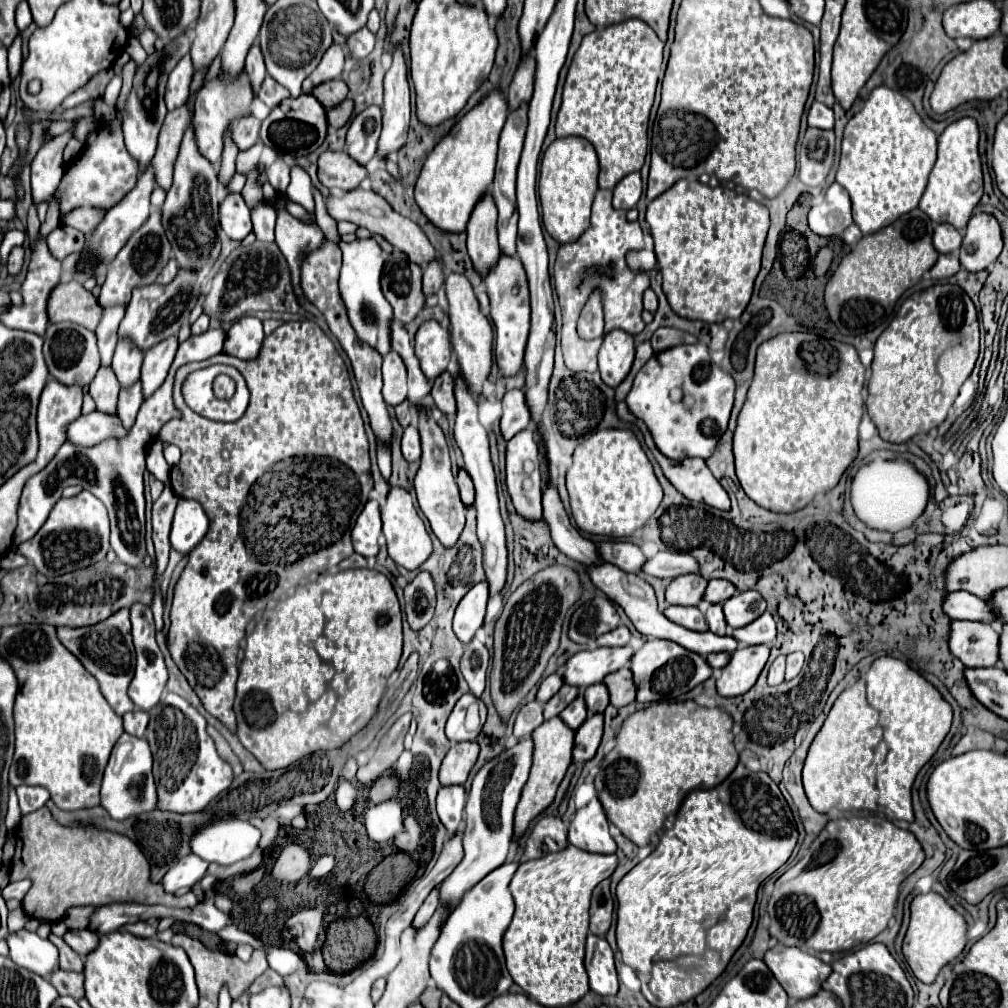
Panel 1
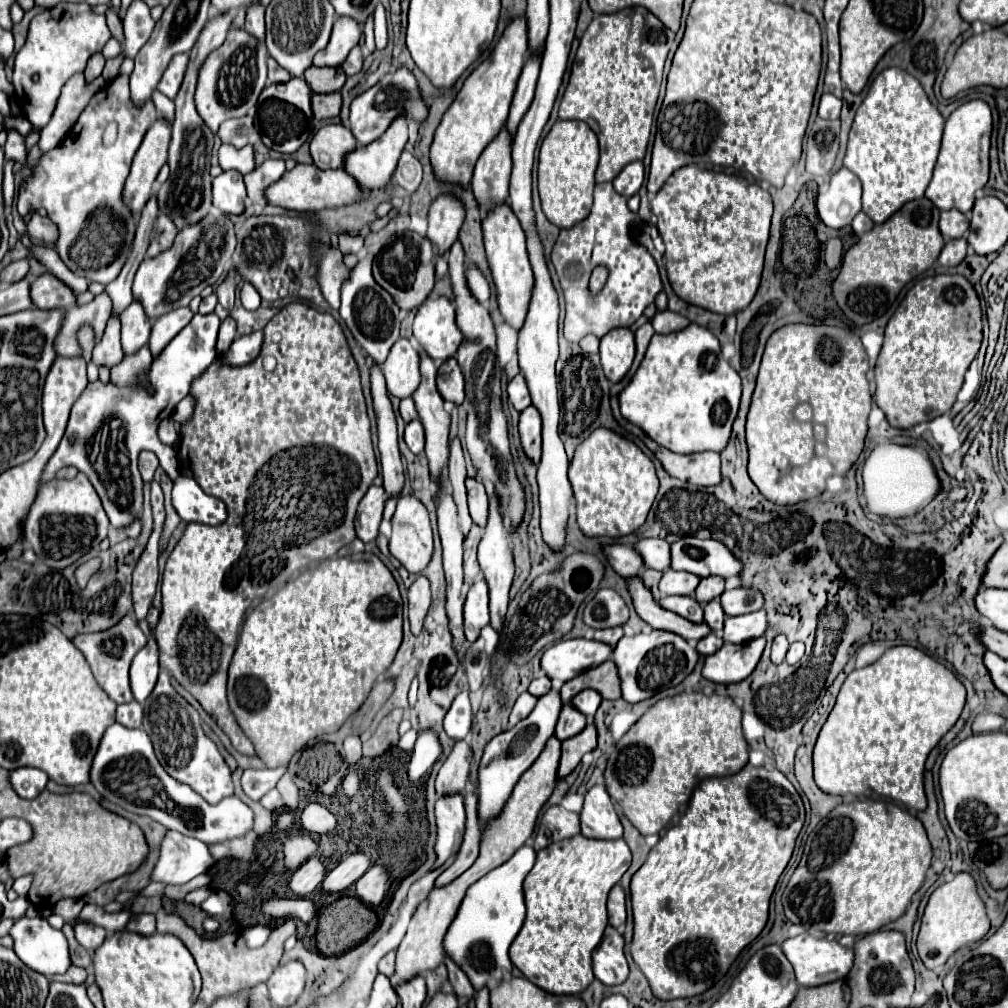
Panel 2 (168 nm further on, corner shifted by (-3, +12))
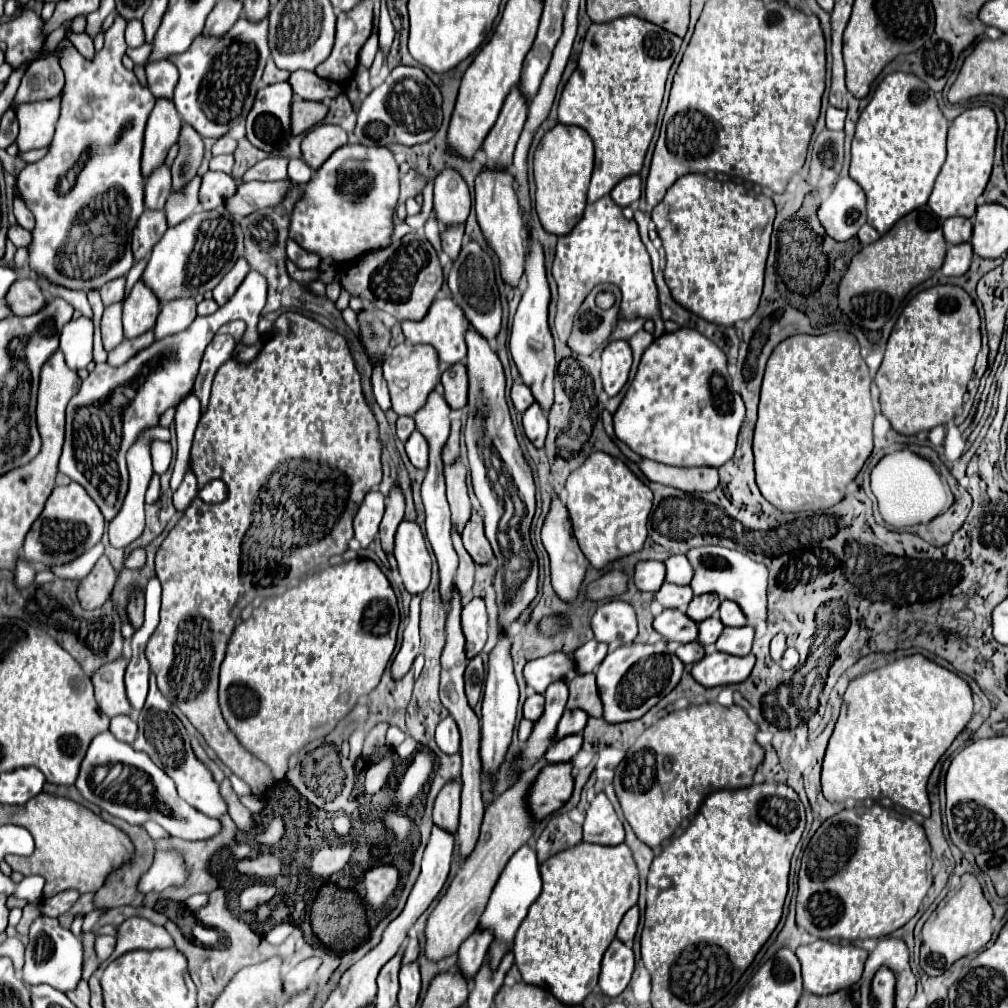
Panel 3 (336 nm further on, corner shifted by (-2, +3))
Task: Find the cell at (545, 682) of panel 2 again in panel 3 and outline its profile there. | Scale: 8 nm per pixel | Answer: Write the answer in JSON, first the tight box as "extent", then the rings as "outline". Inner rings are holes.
{"extent":[523,694,545,722],"outline":[[[531,694],[531,696],[525,700],[525,706],[523,706],[525,718],[531,720],[531,722],[537,722],[537,720],[543,716],[543,704],[545,704],[543,694]]]}

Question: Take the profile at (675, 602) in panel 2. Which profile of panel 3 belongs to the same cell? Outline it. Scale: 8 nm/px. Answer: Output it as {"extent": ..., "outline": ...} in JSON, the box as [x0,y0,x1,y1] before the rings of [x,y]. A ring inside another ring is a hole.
{"extent":[653,610,697,644],"outline":[[[663,610],[659,616],[655,616],[653,628],[669,642],[687,644],[697,640],[697,624],[679,610]]]}

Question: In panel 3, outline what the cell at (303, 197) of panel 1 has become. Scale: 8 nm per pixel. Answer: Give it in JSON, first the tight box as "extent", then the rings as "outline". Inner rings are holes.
{"extent":[288,158,313,184],"outline":[[[293,158],[288,164],[288,178],[297,184],[307,184],[313,176],[313,170],[301,160],[301,158]]]}

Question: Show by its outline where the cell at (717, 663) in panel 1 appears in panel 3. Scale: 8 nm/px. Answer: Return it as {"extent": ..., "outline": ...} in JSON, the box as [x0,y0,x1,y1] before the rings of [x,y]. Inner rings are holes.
{"extent":[675,642,705,664],"outline":[[[689,642],[689,644],[677,646],[675,654],[683,664],[695,664],[705,656],[705,648],[699,642]]]}

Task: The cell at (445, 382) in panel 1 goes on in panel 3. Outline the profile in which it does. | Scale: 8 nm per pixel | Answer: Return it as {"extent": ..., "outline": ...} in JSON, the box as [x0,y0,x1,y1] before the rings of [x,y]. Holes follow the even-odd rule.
{"extent":[443,364,467,410],"outline":[[[453,364],[443,372],[445,400],[453,410],[459,410],[467,404],[467,370],[463,364]]]}

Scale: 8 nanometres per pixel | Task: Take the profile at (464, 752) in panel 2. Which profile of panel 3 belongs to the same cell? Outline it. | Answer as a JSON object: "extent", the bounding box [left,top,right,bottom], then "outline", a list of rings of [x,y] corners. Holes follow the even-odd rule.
{"extent":[433,782,461,834],"outline":[[[457,782],[447,784],[437,800],[435,800],[435,808],[433,808],[433,822],[435,826],[439,826],[441,830],[455,834],[457,826],[459,826],[459,794],[461,788]]]}

